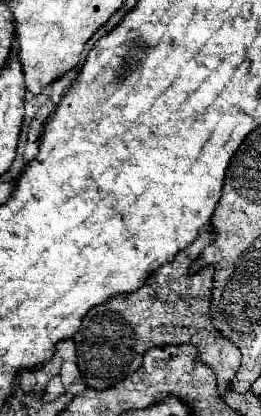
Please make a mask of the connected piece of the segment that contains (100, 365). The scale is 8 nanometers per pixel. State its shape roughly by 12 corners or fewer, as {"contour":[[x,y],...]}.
{"contour":[[208,228],[142,288],[92,308],[76,354],[90,388],[146,350],[192,344],[226,390],[240,350],[212,328]]}

